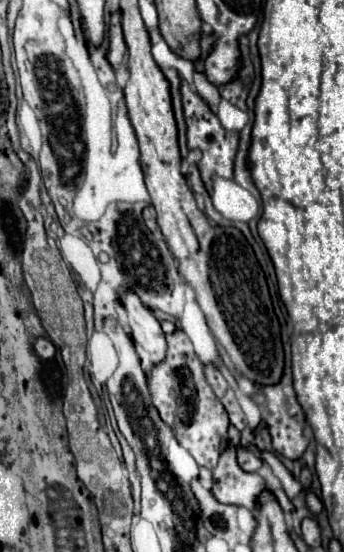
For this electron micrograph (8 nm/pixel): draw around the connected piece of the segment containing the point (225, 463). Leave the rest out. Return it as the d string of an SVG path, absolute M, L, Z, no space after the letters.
M229 446L221 454L219 464L213 470L213 488L211 488L213 496L221 504L235 504L235 506L243 506L251 512L257 512L259 494L265 488L274 493L285 512L291 514L294 512L294 506L283 490L275 489L275 486L271 486L271 482L267 482L265 478L261 478L255 472L245 472L239 468L233 446Z

